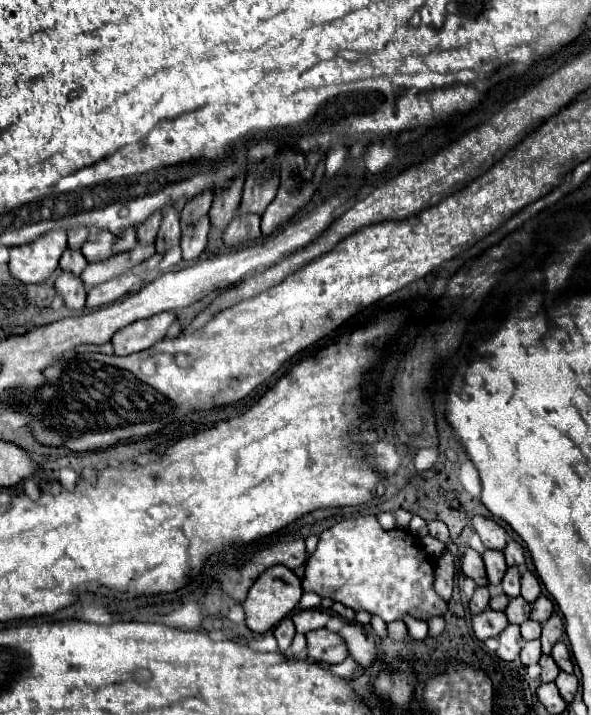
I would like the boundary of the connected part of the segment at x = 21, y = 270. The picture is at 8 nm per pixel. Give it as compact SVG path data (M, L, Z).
M51 231L51 233L43 235L43 237L39 237L31 245L11 247L9 249L9 273L11 273L11 277L19 279L25 285L43 283L57 269L59 259L61 259L61 253L65 251L65 247L67 247L67 233L65 231Z

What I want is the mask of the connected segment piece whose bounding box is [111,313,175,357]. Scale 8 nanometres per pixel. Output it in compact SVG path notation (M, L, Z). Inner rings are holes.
M161 313L123 327L111 339L115 347L115 355L125 357L125 355L133 355L143 349L149 349L153 343L161 341L167 335L167 329L171 327L173 321L175 321L173 313Z

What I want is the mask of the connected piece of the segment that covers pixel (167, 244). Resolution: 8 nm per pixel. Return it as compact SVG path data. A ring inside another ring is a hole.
M167 207L163 211L161 219L161 229L155 241L155 251L159 255L165 255L169 249L179 245L179 235L181 235L181 225L179 225L179 211L175 207Z

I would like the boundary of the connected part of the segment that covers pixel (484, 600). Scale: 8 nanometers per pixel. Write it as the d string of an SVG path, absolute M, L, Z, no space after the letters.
M477 587L475 589L475 595L471 597L469 601L469 609L471 613L479 613L479 611L485 611L487 609L487 603L489 603L489 593L487 593L487 587Z

